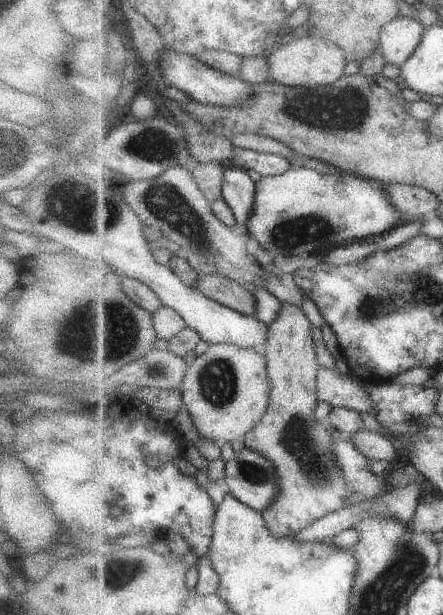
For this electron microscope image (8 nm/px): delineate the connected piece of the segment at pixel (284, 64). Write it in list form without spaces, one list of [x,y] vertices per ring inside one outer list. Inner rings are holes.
[[[310,34],[273,52],[268,60],[270,81],[307,89],[330,86],[340,81],[345,76],[344,70],[348,62],[345,50],[338,43]]]

